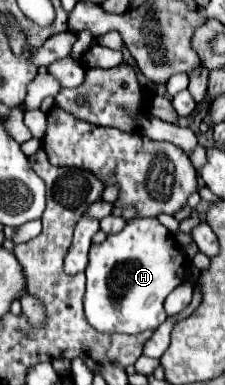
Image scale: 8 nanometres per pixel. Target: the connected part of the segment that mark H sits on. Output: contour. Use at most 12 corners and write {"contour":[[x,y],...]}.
{"contour":[[158,218],[92,244],[84,310],[100,332],[164,320],[188,262]]}

